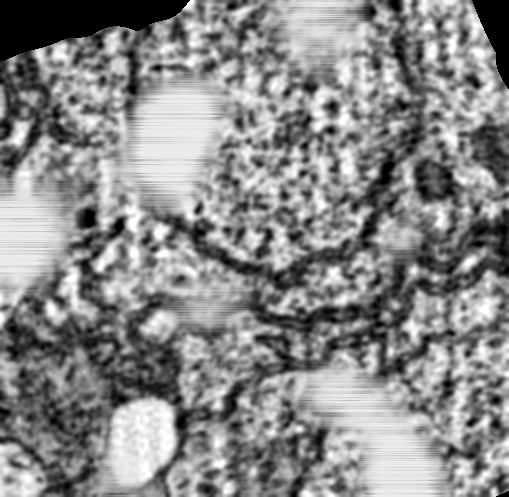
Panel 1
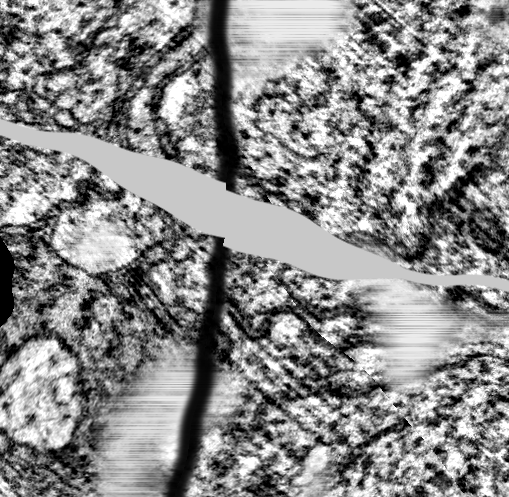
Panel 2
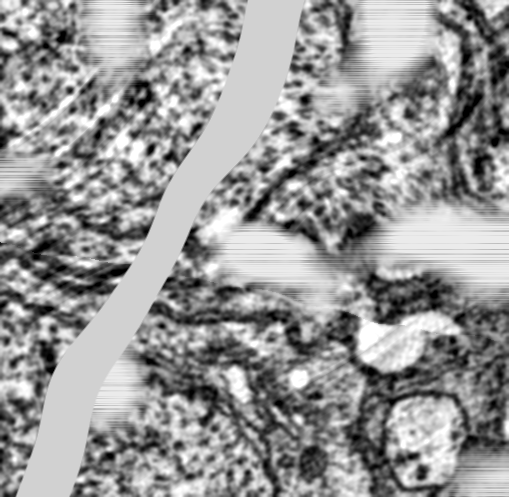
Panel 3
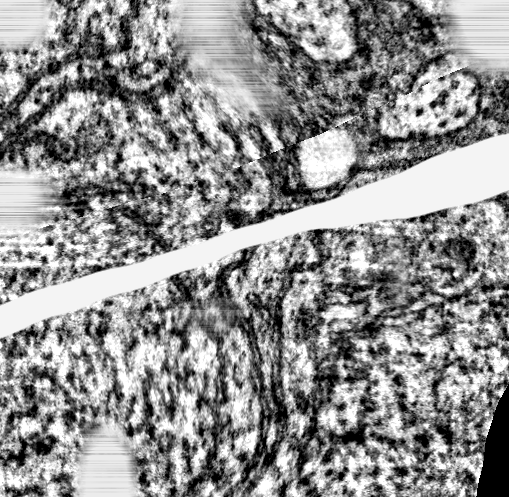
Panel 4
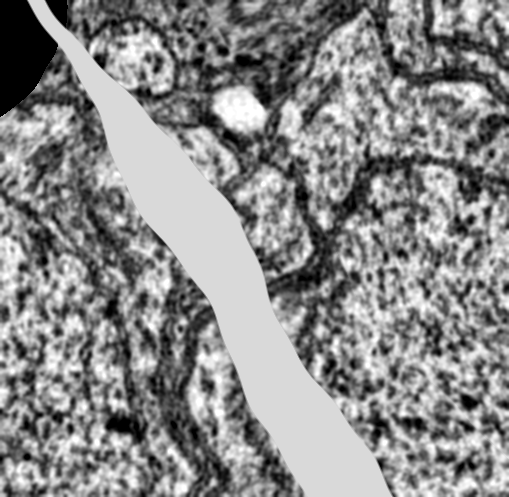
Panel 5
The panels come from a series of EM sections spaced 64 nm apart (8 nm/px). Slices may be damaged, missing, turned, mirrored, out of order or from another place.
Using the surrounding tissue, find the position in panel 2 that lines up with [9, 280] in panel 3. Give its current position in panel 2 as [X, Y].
[476, 343]

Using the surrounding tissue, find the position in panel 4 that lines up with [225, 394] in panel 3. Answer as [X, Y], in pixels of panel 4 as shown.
[354, 324]

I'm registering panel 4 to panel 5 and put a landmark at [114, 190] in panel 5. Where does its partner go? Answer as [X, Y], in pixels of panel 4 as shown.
[381, 244]

